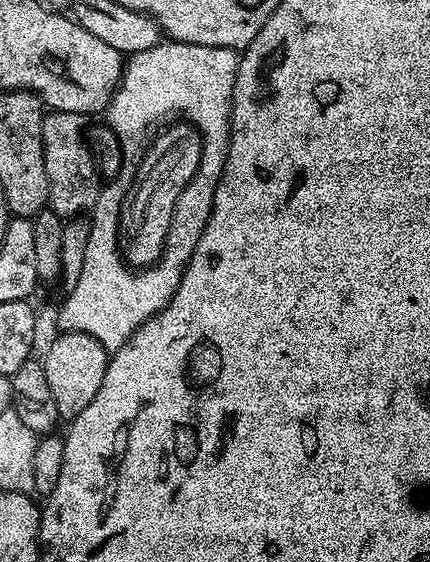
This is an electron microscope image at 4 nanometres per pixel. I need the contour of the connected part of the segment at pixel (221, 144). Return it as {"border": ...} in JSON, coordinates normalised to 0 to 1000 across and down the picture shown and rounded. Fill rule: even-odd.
{"border":[[[402,71],[347,84],[347,91],[307,94],[293,103],[286,135],[258,174],[258,185],[244,196],[244,210],[249,208],[251,219],[258,221],[260,233],[277,242],[277,258],[305,294],[288,297],[286,310],[260,329],[237,331],[230,358],[207,386],[212,409],[207,432],[198,440],[198,470],[188,473],[188,489],[179,489],[179,504],[163,509],[165,523],[149,532],[147,544],[137,550],[140,587],[205,593],[216,603],[230,605],[251,625],[265,625],[284,617],[349,564],[365,562],[402,532],[426,486],[435,480],[440,461],[449,454],[449,440],[458,440],[458,425],[467,425],[477,411],[477,397],[500,359],[505,326],[523,297],[537,246],[537,171],[556,105],[558,96],[542,87],[435,80],[426,73]],[[400,212],[423,212],[463,231],[463,242],[472,247],[467,283],[458,290],[449,319],[440,319],[430,340],[421,340],[412,354],[412,368],[402,375],[402,397],[393,397],[393,418],[379,441],[379,456],[358,472],[316,482],[286,463],[277,441],[277,397],[314,319],[316,295],[337,270],[342,235],[358,222],[377,224]]]}

